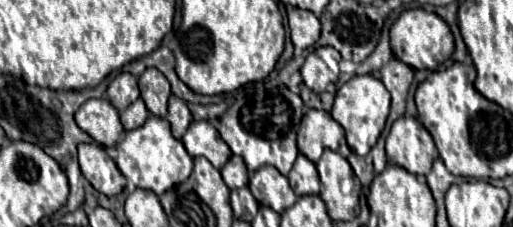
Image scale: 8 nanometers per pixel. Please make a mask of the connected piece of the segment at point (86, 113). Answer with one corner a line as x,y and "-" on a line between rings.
88,99
76,111
76,123
104,147
116,145
124,131
118,111
106,99

